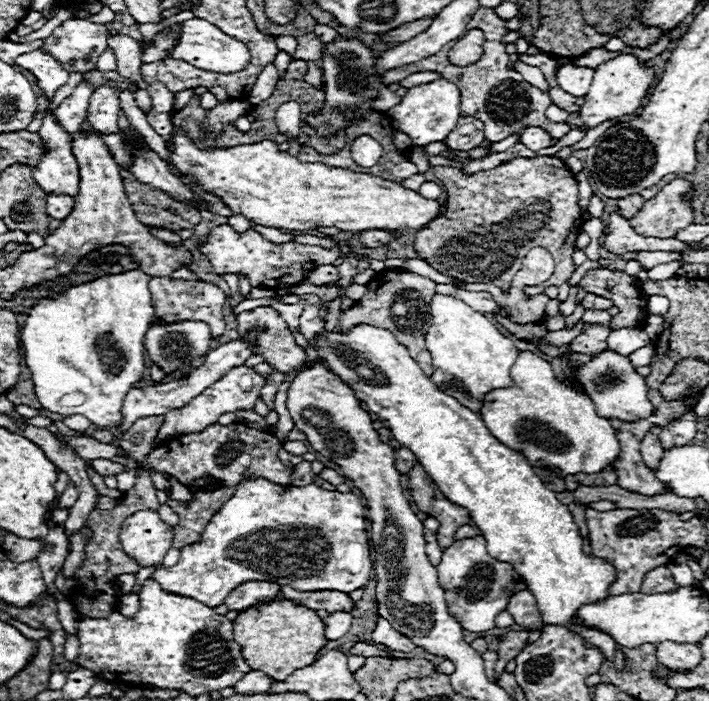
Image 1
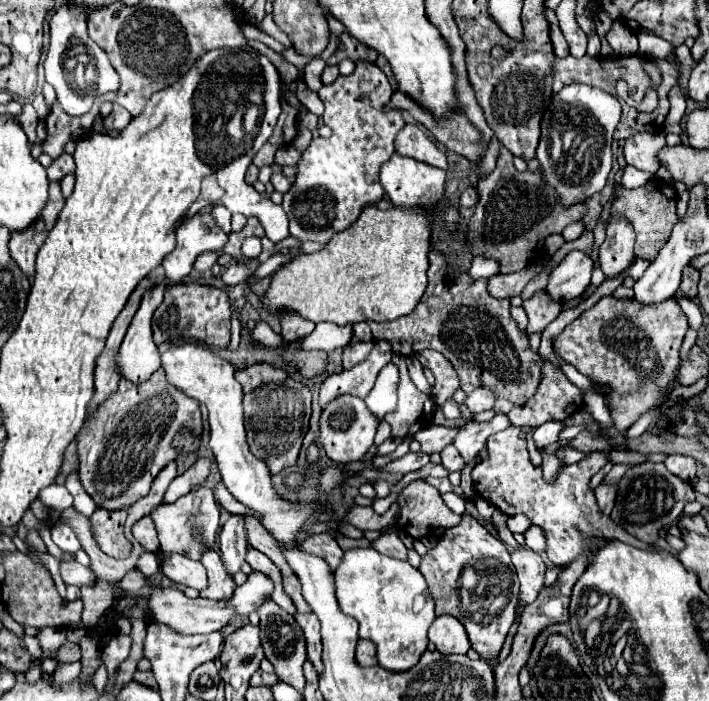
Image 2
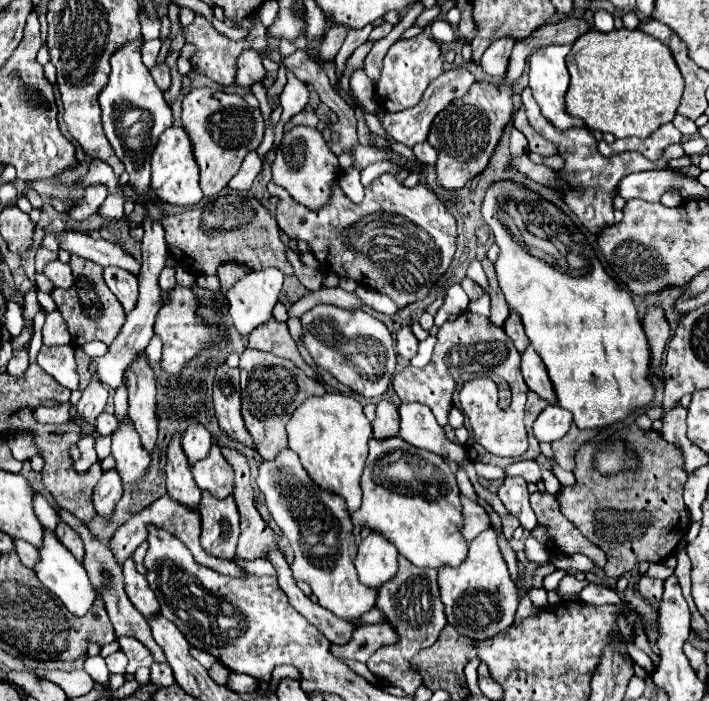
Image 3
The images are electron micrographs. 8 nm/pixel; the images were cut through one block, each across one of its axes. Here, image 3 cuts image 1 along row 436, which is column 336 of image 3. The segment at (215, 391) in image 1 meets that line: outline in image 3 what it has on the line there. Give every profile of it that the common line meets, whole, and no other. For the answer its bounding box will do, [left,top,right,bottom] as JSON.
[272,126,338,208]

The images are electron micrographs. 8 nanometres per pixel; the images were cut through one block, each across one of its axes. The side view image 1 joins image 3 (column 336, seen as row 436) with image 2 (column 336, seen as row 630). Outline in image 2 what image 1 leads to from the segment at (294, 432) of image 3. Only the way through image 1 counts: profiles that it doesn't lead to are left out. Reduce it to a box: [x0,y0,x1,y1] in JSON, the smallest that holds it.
[334,548,436,672]

